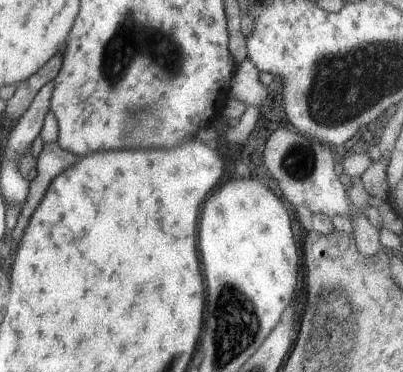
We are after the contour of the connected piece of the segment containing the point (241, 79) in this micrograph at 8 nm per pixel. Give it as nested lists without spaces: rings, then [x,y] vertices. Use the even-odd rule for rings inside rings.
[[[249,58],[238,64],[230,79],[229,97],[242,101],[247,107],[261,107],[267,97],[267,88],[259,80],[259,74]]]

